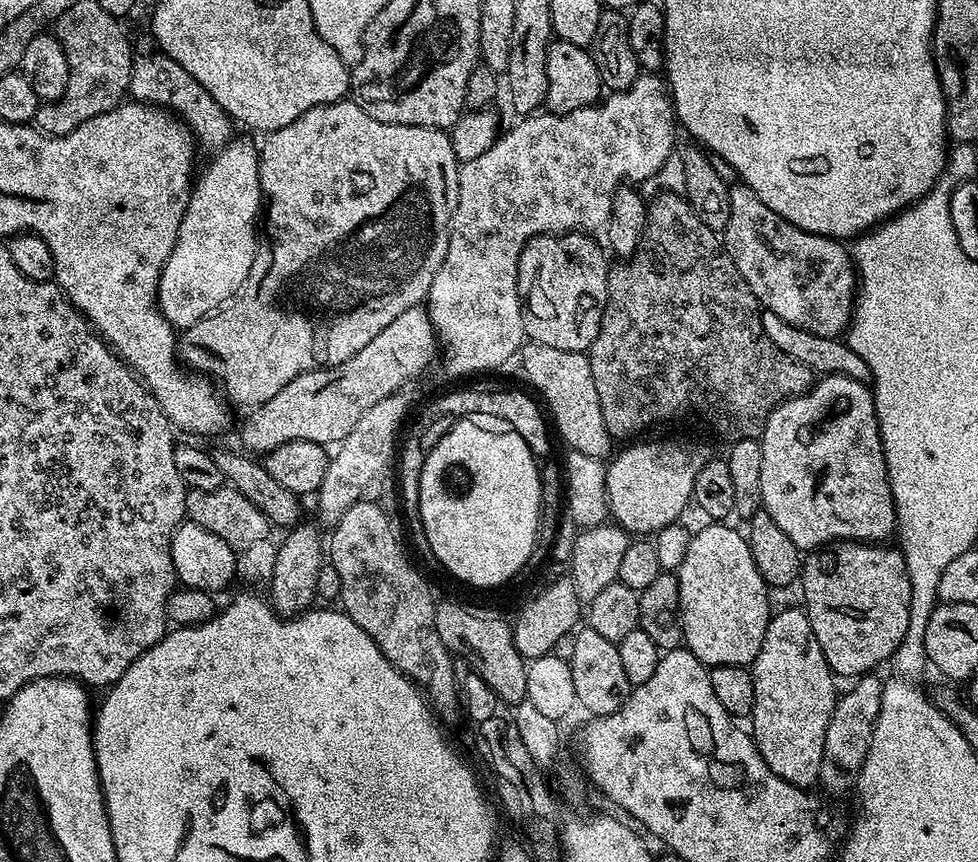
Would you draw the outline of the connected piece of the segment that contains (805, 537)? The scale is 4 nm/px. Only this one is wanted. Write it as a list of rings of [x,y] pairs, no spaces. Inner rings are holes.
[[[824,376],[817,379],[807,392],[801,396],[792,396],[784,400],[768,416],[764,427],[764,435],[759,437],[762,446],[762,508],[778,522],[778,527],[784,531],[802,550],[815,550],[823,548],[829,542],[843,542],[854,540],[857,542],[888,542],[893,539],[896,530],[896,507],[888,481],[888,467],[886,466],[886,454],[880,437],[880,427],[876,417],[876,403],[872,397],[872,389],[865,381],[846,378],[845,376]]]

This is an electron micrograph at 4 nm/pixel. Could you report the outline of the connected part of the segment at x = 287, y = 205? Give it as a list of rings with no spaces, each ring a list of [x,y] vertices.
[[[351,98],[314,106],[306,110],[306,114],[290,122],[290,126],[282,126],[278,130],[267,133],[263,140],[264,145],[261,143],[258,148],[260,190],[266,201],[268,236],[272,239],[272,265],[268,268],[264,289],[249,300],[237,299],[229,303],[226,310],[217,310],[210,316],[202,317],[196,324],[183,329],[178,336],[179,359],[189,369],[215,381],[222,389],[223,395],[233,405],[234,403],[248,404],[247,406],[264,404],[270,398],[274,398],[276,393],[272,380],[280,384],[294,382],[298,374],[315,368],[332,368],[335,364],[354,358],[354,354],[358,354],[358,350],[362,350],[366,342],[382,334],[382,330],[386,330],[386,326],[390,326],[390,322],[394,322],[398,314],[417,307],[427,297],[430,286],[434,282],[434,274],[438,274],[446,258],[448,229],[452,227],[452,215],[458,202],[458,186],[460,185],[460,164],[454,154],[452,137],[445,129],[378,122],[370,118],[366,110],[362,110],[362,106],[358,106]]]

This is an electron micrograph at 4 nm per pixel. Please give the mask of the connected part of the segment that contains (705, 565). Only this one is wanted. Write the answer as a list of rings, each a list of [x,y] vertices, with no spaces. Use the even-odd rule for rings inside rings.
[[[708,522],[705,525],[705,528],[695,529],[692,532],[690,547],[686,549],[686,558],[682,558],[682,566],[675,571],[678,578],[678,598],[680,599],[680,625],[684,631],[682,644],[706,666],[723,666],[725,664],[748,666],[751,665],[753,658],[758,654],[758,650],[762,646],[762,638],[766,634],[766,626],[770,619],[770,611],[768,612],[770,589],[765,584],[762,574],[758,574],[758,566],[754,566],[754,554],[748,545],[747,535],[741,529],[739,532],[738,529],[731,528],[731,523],[728,522]]]

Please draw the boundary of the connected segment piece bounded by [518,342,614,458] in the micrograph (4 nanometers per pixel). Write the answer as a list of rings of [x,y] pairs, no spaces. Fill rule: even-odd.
[[[528,342],[520,349],[519,360],[521,366],[524,367],[525,378],[537,388],[535,391],[542,397],[550,413],[555,435],[557,432],[569,444],[567,447],[573,452],[601,458],[607,457],[613,451],[614,440],[609,436],[604,425],[587,355],[570,350],[554,350],[554,346]]]

